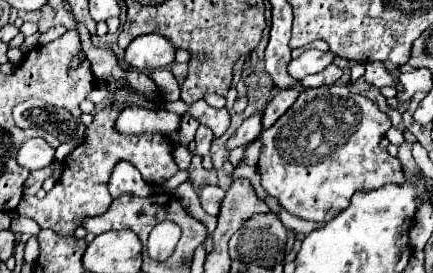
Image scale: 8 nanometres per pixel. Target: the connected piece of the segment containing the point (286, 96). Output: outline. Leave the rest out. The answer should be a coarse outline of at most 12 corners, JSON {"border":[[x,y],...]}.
{"border":[[297,88],[279,90],[267,104],[263,128],[273,126],[299,98]]}

